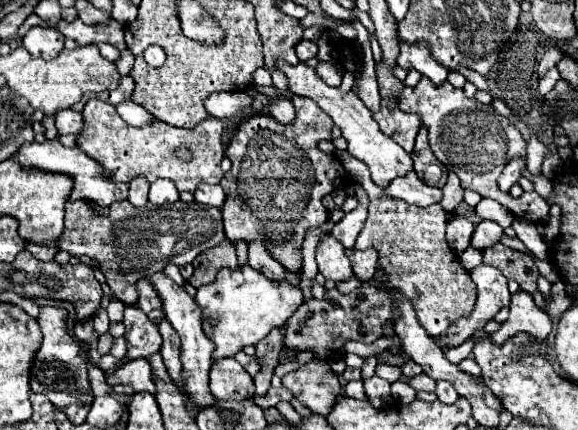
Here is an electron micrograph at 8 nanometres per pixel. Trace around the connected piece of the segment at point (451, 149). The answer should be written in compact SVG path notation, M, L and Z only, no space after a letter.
M420 79L416 87L404 87L400 93L398 107L408 113L416 113L422 119L422 125L428 129L430 147L436 159L448 169L454 171L460 179L462 189L478 191L482 197L490 197L504 205L512 215L528 221L546 221L550 205L536 193L524 193L520 199L510 197L508 193L498 191L496 179L506 167L506 163L516 157L514 153L524 151L526 157L526 141L520 131L502 115L494 111L492 105L482 105L476 99L464 95L464 89L452 87L448 81L434 85L430 79Z

